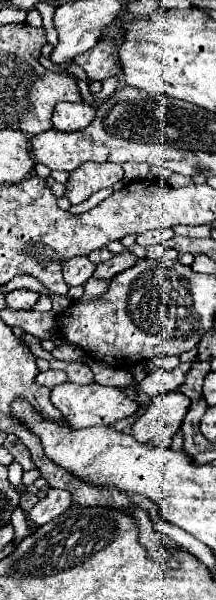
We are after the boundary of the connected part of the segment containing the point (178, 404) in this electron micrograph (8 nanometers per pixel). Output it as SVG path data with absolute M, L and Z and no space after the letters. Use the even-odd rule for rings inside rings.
M165 393L157 397L149 409L133 423L131 435L139 443L149 441L171 441L171 437L181 429L191 401L183 393Z

